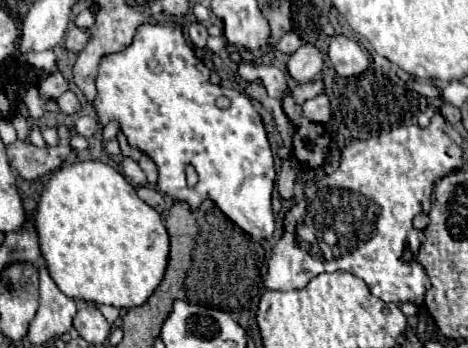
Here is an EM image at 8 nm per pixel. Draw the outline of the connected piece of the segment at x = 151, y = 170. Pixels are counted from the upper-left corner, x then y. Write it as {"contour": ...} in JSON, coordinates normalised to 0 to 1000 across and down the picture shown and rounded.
{"contour":[[[301,445],[301,457],[297,457],[297,474],[301,474],[301,486],[310,491],[310,503],[314,503],[314,520],[318,520],[318,532],[335,532],[335,503],[340,503],[340,491],[335,491],[335,474],[327,468],[327,457],[318,457],[318,445]]]}

